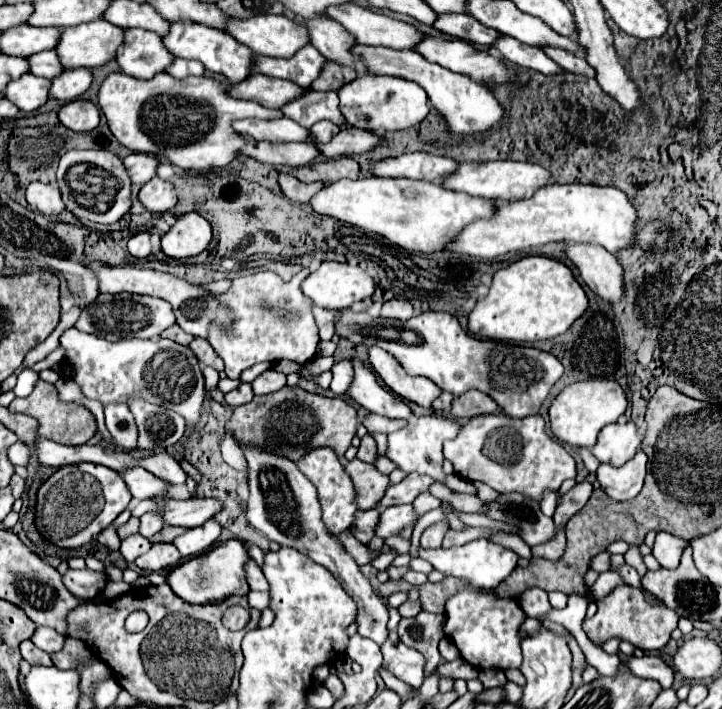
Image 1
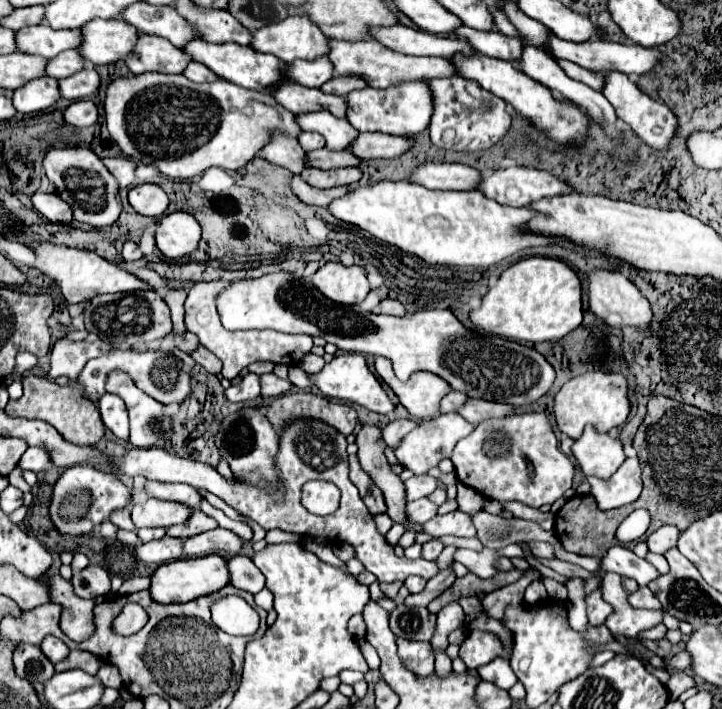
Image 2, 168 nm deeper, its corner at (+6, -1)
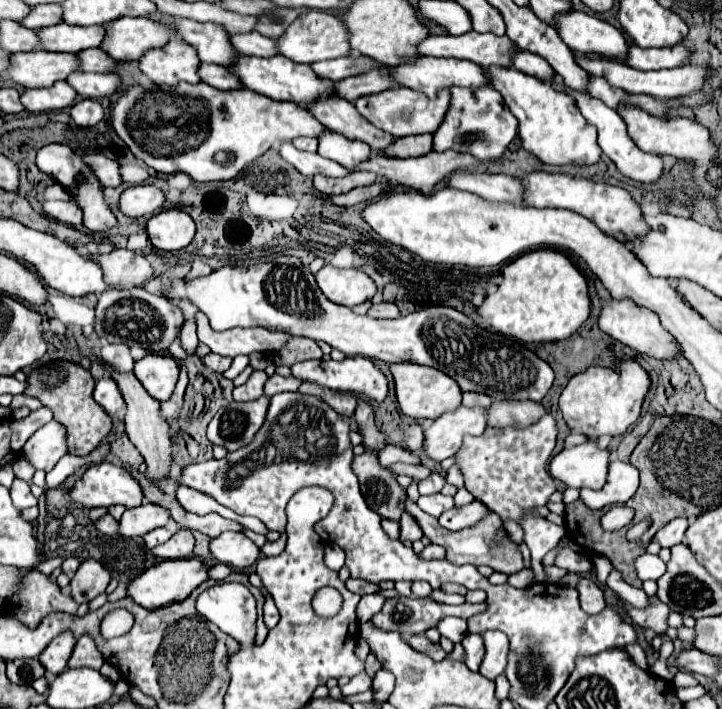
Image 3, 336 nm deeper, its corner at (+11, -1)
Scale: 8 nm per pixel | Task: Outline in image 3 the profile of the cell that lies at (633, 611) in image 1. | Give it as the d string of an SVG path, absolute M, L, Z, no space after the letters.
M582 578L576 590L580 594L580 606L586 614L594 616L600 610L604 610L604 604L606 604L604 602L604 592L592 578Z

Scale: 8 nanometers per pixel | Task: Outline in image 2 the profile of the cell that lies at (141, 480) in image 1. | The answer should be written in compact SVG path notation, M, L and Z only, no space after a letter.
M147 482L145 484L145 492L149 496L161 498L161 500L169 500L169 502L179 502L189 506L191 510L199 510L199 504L203 500L203 496L199 494L199 490L195 490L189 484L163 484L163 482Z

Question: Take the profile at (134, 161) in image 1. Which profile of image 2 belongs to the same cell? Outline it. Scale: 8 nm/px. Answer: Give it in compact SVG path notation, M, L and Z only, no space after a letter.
M103 158L101 160L107 170L117 178L119 188L127 188L135 180L135 162L131 158Z

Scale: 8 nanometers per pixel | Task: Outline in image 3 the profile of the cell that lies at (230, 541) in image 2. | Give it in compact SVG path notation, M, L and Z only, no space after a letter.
M224 532L210 540L210 552L222 564L228 564L236 570L248 568L258 560L260 550L254 546L250 538L242 532Z

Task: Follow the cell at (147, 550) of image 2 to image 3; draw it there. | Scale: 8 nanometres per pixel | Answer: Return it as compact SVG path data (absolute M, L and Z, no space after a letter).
M178 530L168 542L152 548L152 554L162 560L180 560L190 558L194 548L194 536L190 530Z

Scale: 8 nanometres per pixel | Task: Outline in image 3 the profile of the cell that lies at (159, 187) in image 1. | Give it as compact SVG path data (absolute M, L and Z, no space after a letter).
M132 186L120 196L120 210L130 218L154 214L164 204L164 194L156 186Z

